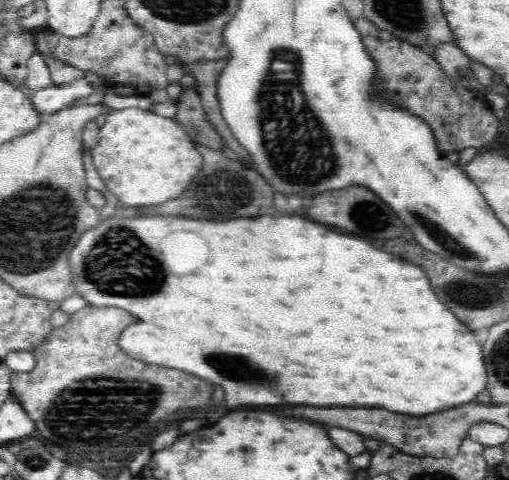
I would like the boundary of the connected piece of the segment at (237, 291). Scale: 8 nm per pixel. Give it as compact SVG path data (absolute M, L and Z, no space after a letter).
M116 215L86 231L70 251L68 262L75 293L83 297L88 306L119 307L134 317L135 320L120 331L120 337L117 339L126 355L148 364L184 370L214 385L218 384L226 393L228 405L304 403L316 407L328 405L384 407L396 413L425 416L470 403L478 393L487 389L487 369L485 359L482 359L482 345L478 343L476 337L472 337L474 333L466 329L452 315L452 311L448 311L436 299L436 295L432 295L432 289L428 287L429 279L421 267L372 247L360 236L328 231L324 225L304 221L298 215L280 215L280 217L266 215L250 219L238 217L228 221L200 221L190 217L160 217L160 215L148 217Z

